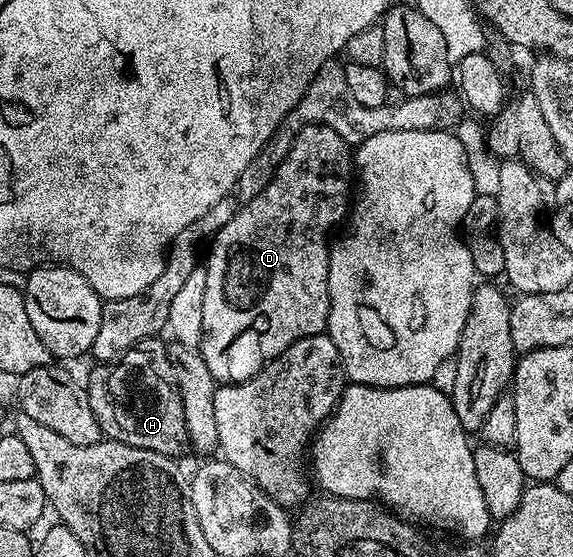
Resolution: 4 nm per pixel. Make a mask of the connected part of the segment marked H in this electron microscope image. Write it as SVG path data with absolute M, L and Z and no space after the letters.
M159 337L142 339L118 359L110 363L96 362L85 378L85 386L100 432L108 440L179 457L189 447L183 394L179 392L167 343L161 340Z

